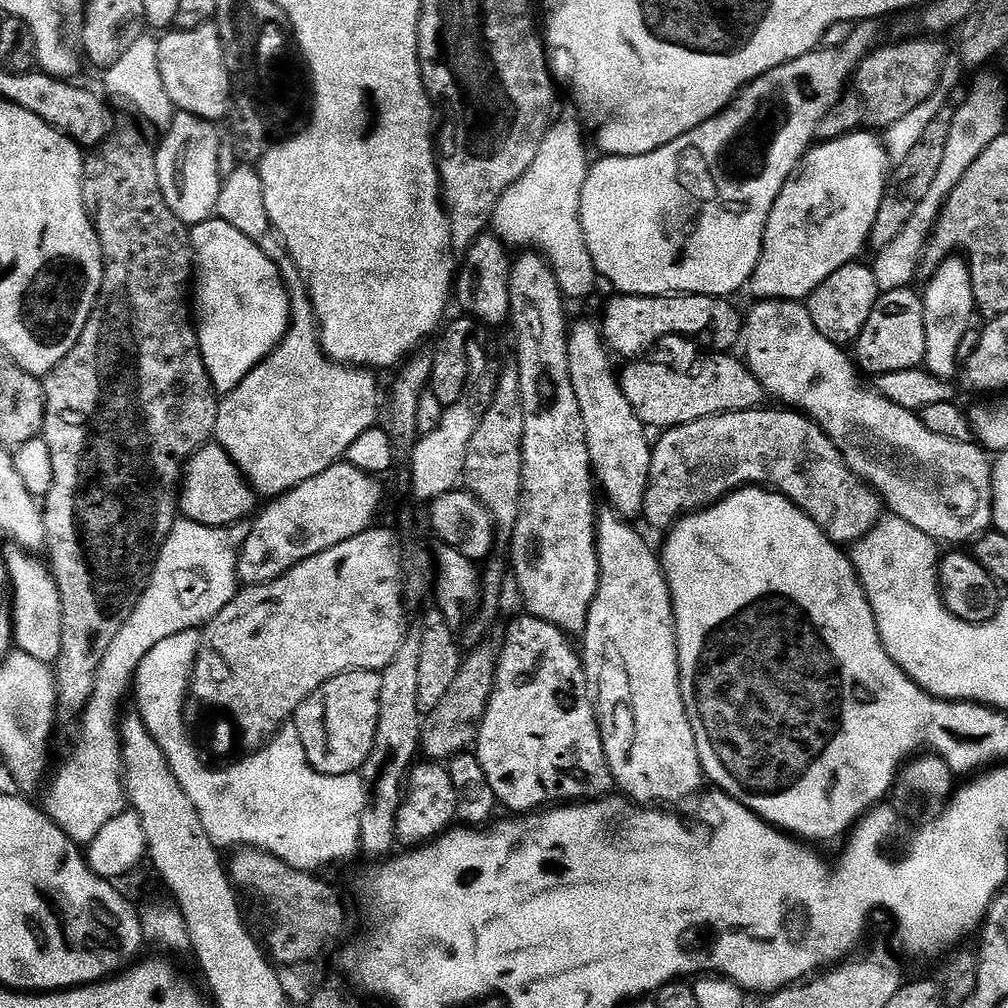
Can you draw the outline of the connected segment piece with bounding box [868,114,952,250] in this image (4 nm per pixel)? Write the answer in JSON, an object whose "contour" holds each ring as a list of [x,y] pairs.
{"contour":[[[933,115],[932,119],[923,125],[916,145],[909,147],[899,157],[900,165],[891,169],[888,185],[884,187],[882,206],[878,206],[878,218],[874,218],[874,226],[868,235],[868,244],[873,249],[884,248],[898,238],[898,234],[906,227],[906,222],[914,215],[914,210],[921,205],[922,198],[930,191],[930,186],[941,169],[942,158],[945,157],[946,140],[950,135],[951,115]]]}

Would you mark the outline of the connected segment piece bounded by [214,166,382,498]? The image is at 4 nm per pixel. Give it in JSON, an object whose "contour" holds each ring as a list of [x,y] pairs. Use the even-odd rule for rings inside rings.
{"contour":[[[237,166],[234,174],[223,177],[216,203],[215,215],[230,222],[234,230],[242,230],[246,238],[260,245],[266,255],[275,262],[280,277],[288,286],[288,297],[292,307],[292,322],[288,333],[267,358],[262,361],[233,392],[227,393],[220,400],[220,409],[216,419],[215,443],[222,445],[226,454],[240,467],[252,489],[264,498],[275,498],[288,492],[294,486],[322,474],[330,465],[343,461],[348,455],[350,446],[356,439],[362,438],[366,430],[377,427],[376,415],[381,415],[382,400],[376,389],[376,380],[371,371],[336,361],[324,353],[320,345],[320,329],[316,322],[316,311],[312,299],[308,296],[308,287],[300,276],[298,266],[288,256],[288,248],[276,235],[270,218],[266,214],[266,198],[262,194],[262,178],[259,171],[252,166]]]}

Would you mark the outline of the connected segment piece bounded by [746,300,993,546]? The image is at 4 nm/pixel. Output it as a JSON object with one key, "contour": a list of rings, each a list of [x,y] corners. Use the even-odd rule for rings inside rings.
{"contour":[[[762,300],[753,303],[753,308],[749,310],[748,316],[746,312],[746,344],[748,340],[748,356],[746,355],[746,363],[748,369],[754,374],[754,378],[758,378],[758,382],[763,386],[765,393],[769,397],[772,396],[776,400],[781,400],[781,405],[787,406],[792,410],[799,410],[804,413],[808,419],[814,421],[821,430],[825,432],[834,442],[834,446],[840,448],[840,452],[846,458],[846,462],[850,466],[850,470],[854,474],[858,474],[860,480],[865,480],[880,495],[884,502],[885,509],[891,515],[902,518],[906,522],[910,522],[910,526],[914,526],[918,530],[922,530],[922,534],[930,534],[930,538],[934,538],[944,546],[964,546],[964,543],[975,541],[984,535],[993,527],[992,523],[992,466],[993,461],[990,459],[989,453],[981,448],[979,443],[954,442],[950,438],[941,438],[939,434],[933,434],[930,430],[926,430],[926,426],[922,426],[919,415],[910,410],[906,410],[902,406],[894,406],[894,402],[890,402],[876,391],[875,387],[863,384],[861,373],[858,371],[857,365],[854,363],[853,357],[848,356],[843,347],[834,342],[830,342],[830,338],[822,338],[822,334],[818,334],[818,326],[814,326],[814,322],[810,322],[810,314],[807,307],[803,303],[795,300]]]}

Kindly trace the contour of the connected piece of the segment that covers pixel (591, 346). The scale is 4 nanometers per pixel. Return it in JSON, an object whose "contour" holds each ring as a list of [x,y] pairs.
{"contour":[[[580,320],[571,325],[568,329],[568,353],[570,354],[570,382],[574,382],[574,395],[578,398],[578,410],[582,410],[582,426],[586,426],[586,446],[590,450],[590,458],[592,459],[592,471],[594,473],[595,483],[598,485],[599,491],[609,500],[611,511],[617,512],[618,515],[625,518],[633,518],[632,516],[639,517],[644,510],[644,503],[646,502],[646,490],[650,482],[650,462],[652,461],[652,444],[648,435],[649,429],[638,418],[638,414],[634,414],[634,406],[630,406],[630,402],[626,402],[626,394],[620,388],[618,379],[618,372],[612,369],[613,357],[610,355],[610,349],[604,343],[604,334],[599,323],[596,324],[592,320]]]}

